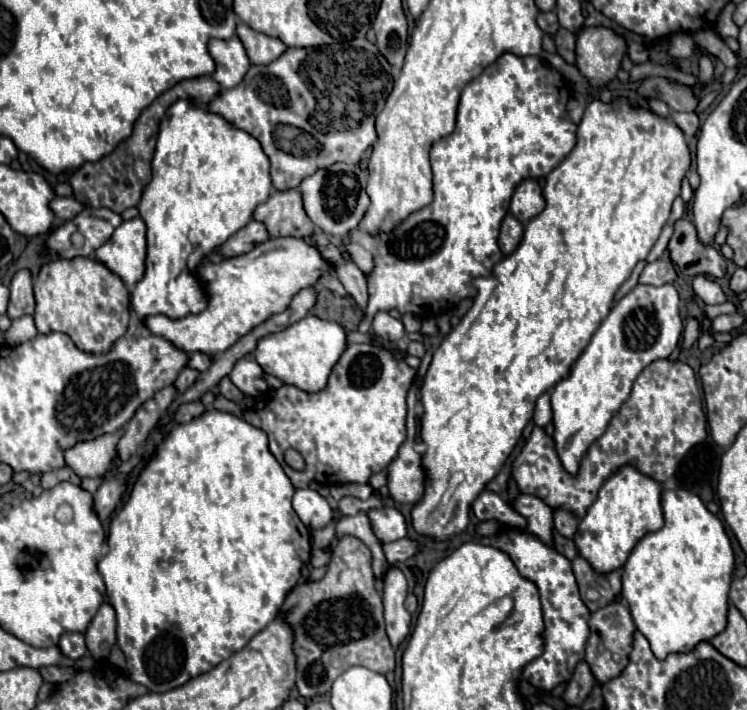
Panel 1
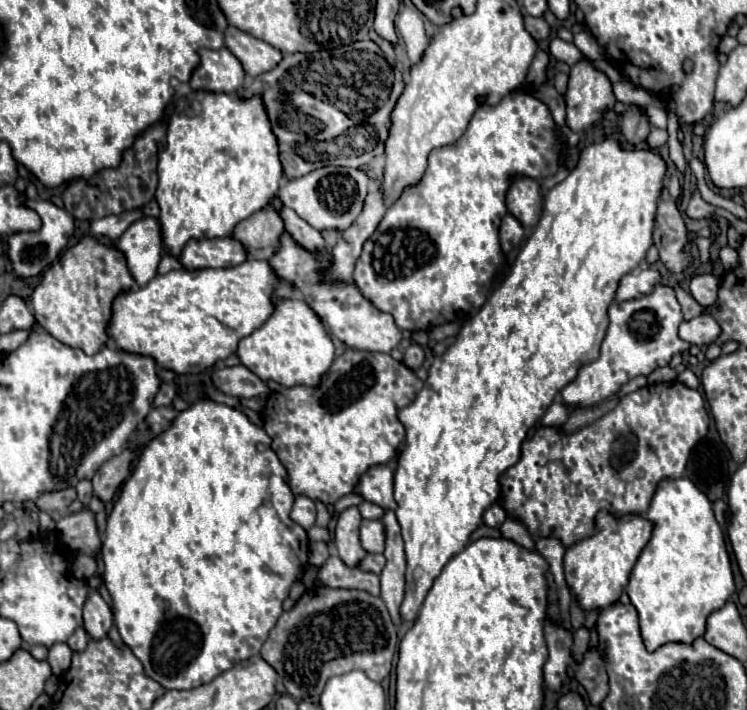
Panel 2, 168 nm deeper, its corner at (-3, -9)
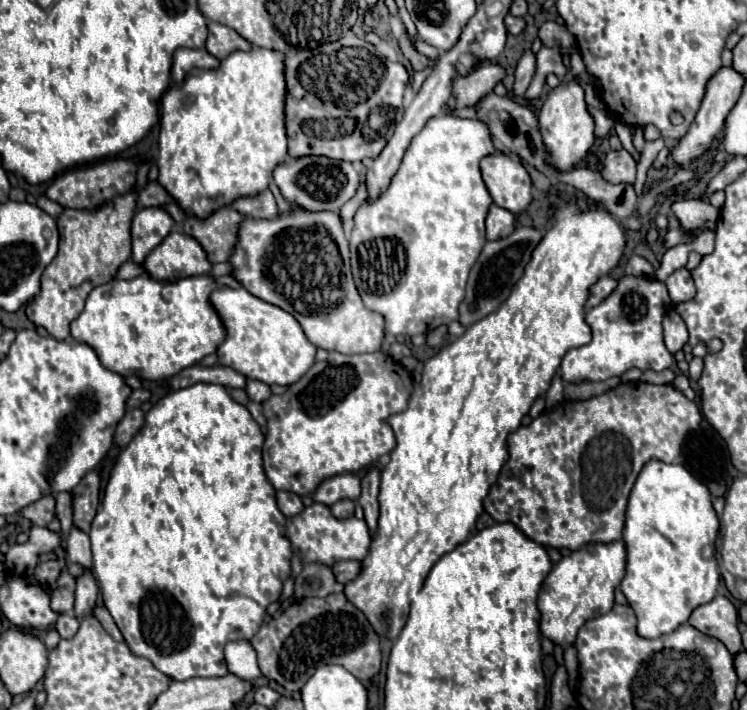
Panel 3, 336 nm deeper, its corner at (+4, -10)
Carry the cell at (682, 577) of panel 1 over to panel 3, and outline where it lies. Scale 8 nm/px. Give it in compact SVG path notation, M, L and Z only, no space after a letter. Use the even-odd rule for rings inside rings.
M650 459L636 477L626 505L626 519L622 541L626 545L626 573L620 581L620 589L634 609L638 619L638 635L646 639L672 633L676 627L688 621L688 615L698 607L714 599L720 583L720 573L714 557L714 543L720 529L720 519L712 507L710 491L700 483L684 465L662 463Z

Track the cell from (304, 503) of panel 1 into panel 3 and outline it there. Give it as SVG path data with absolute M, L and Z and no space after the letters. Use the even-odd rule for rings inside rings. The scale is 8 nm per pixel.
M276 491L276 503L278 503L278 509L286 517L294 517L304 509L300 497L296 493L290 493L290 491Z

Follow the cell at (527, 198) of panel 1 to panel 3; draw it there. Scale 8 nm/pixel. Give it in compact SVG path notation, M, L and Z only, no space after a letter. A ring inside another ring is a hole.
M494 153L480 161L482 179L492 201L512 213L522 213L532 201L532 181L520 161Z

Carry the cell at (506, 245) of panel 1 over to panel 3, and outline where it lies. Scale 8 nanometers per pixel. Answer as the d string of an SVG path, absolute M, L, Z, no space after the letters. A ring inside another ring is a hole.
M490 205L486 215L486 237L490 241L508 237L514 231L514 215L508 209L502 209L498 205Z

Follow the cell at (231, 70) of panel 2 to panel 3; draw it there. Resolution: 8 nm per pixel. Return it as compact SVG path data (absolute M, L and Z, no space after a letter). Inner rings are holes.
M176 49L172 55L172 81L182 83L184 75L196 67L200 69L216 69L220 61L212 57L206 49Z

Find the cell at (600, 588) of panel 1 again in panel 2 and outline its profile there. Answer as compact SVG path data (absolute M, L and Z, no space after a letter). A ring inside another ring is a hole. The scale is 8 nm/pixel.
M581 624L579 630L575 630L573 638L575 638L575 644L573 644L573 658L575 658L577 662L581 662L581 656L583 656L583 652L585 652L587 646L589 646L589 628L587 628L585 624Z

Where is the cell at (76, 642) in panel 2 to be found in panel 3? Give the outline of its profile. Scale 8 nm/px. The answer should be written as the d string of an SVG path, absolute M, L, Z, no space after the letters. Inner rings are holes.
M62 613L58 615L56 619L56 631L62 635L62 639L70 639L72 635L76 635L78 627L80 627L80 621L76 615L68 615L68 613Z

